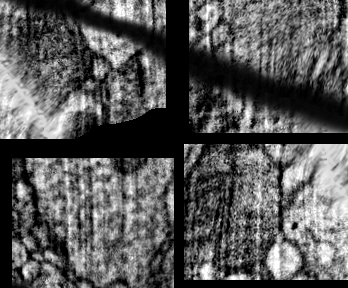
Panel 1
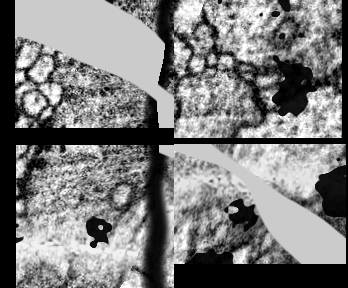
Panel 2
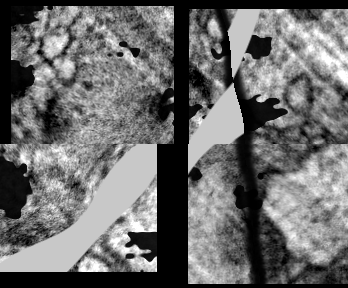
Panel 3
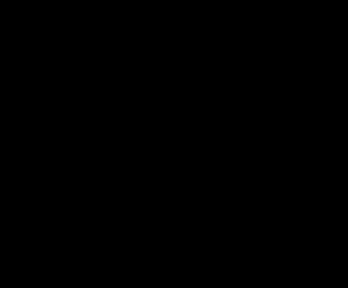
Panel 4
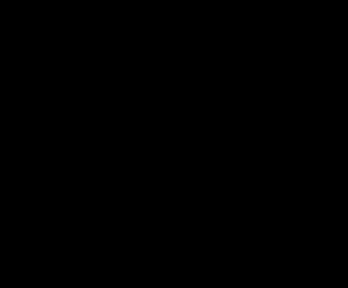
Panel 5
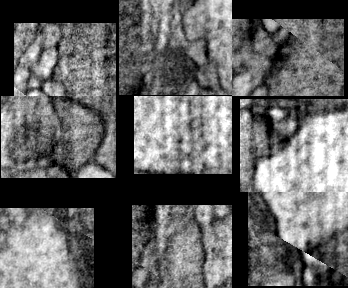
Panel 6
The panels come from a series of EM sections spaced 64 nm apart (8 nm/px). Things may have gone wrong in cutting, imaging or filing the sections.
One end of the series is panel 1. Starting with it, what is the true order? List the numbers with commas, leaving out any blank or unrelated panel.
1, 3, 2, 6

